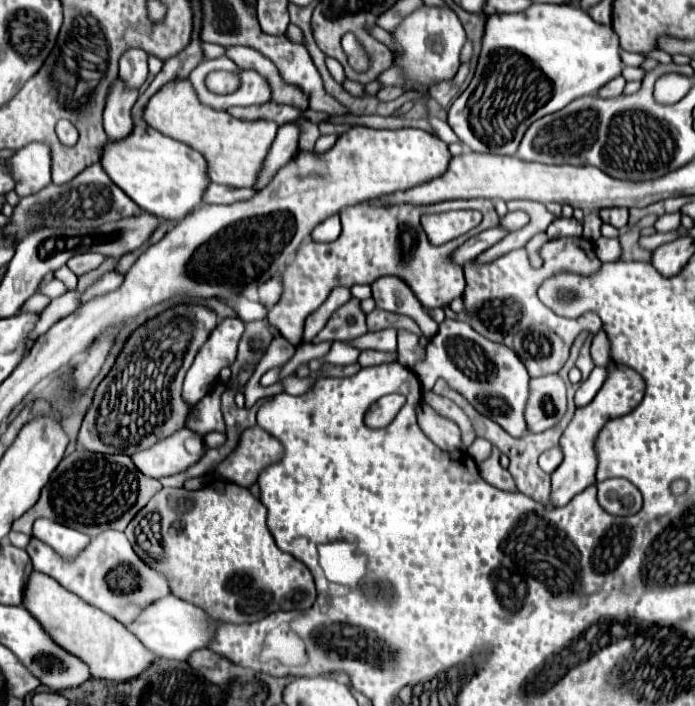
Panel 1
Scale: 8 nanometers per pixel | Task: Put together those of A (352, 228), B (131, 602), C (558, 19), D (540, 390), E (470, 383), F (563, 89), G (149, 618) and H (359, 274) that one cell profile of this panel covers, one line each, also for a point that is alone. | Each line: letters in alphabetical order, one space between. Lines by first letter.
A H
B
C F
D
E
G

